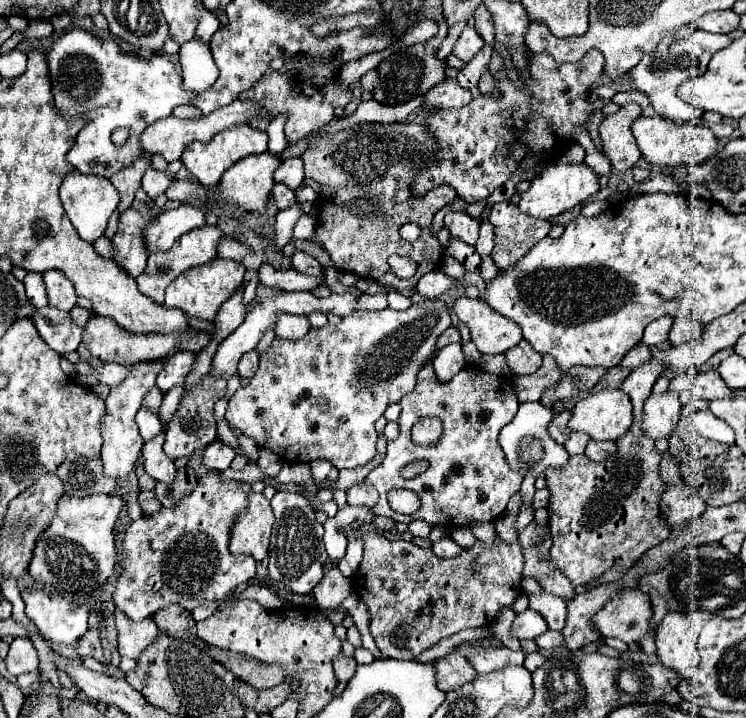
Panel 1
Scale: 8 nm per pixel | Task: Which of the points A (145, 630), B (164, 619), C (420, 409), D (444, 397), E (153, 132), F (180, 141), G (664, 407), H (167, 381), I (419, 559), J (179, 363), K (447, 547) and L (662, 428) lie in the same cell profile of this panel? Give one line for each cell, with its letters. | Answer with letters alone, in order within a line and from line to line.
A
B
C D
E F
G L
H J
I
K

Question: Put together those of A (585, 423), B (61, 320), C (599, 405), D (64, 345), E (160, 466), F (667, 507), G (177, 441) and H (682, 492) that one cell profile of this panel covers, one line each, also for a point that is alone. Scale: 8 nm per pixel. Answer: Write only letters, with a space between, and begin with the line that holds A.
A C
B D
E
F H
G

